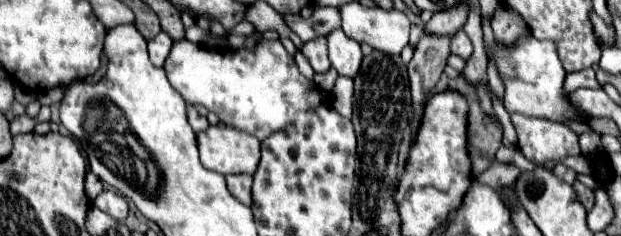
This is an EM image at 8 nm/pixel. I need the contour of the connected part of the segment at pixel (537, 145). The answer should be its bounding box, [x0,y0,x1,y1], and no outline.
[512,113,582,163]

